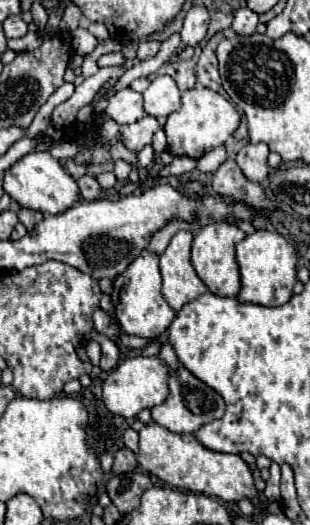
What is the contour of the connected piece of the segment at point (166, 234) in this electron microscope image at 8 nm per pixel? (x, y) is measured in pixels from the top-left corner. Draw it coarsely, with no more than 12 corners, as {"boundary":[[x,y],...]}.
{"boundary":[[185,221],[165,225],[151,237],[149,253],[161,255],[179,229],[199,231],[199,225]]}

